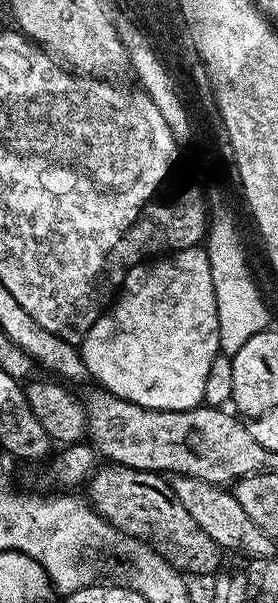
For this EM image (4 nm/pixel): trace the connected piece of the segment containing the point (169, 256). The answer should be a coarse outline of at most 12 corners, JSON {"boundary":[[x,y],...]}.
{"boundary":[[208,252],[137,263],[79,343],[147,409],[204,403],[219,353]]}

